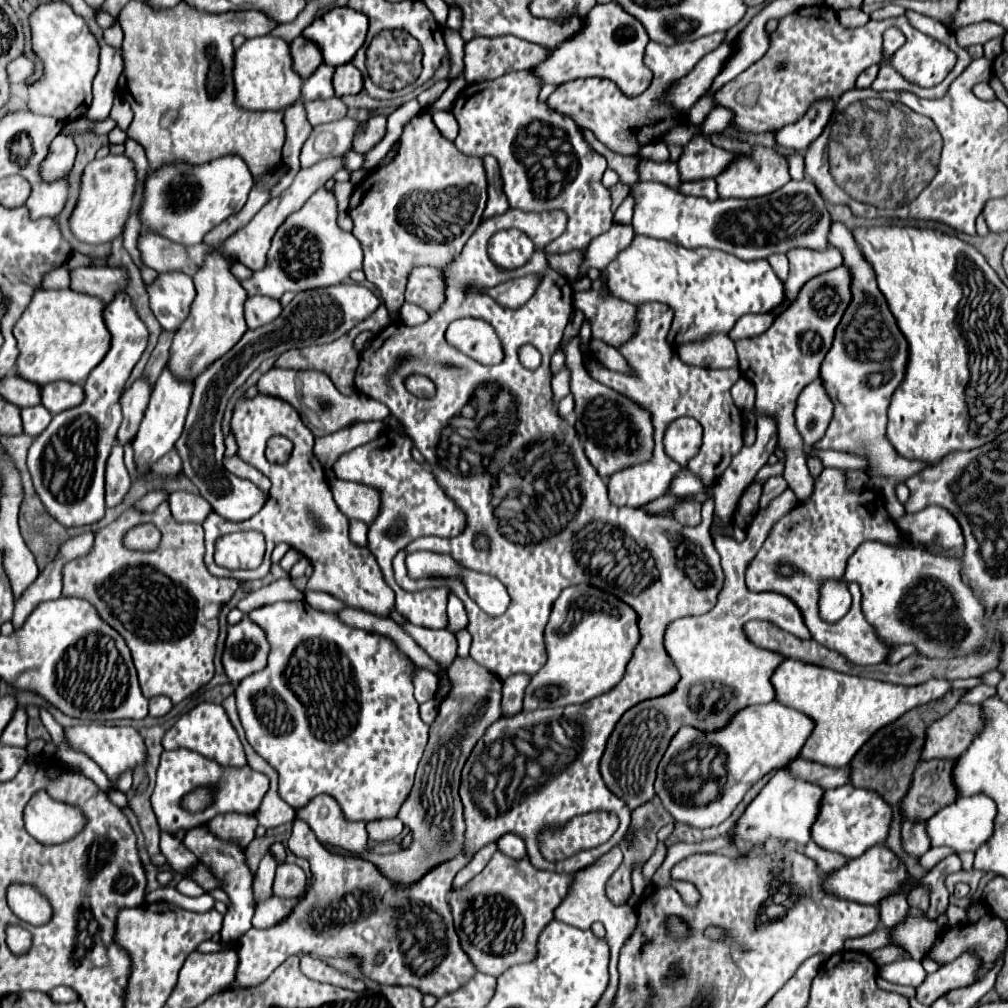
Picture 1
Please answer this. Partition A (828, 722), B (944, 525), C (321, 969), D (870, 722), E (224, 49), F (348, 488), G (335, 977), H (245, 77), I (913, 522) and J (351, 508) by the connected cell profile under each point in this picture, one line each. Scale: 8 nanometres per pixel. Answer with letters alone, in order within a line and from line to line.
A D
B I
C G
E
F J
H

